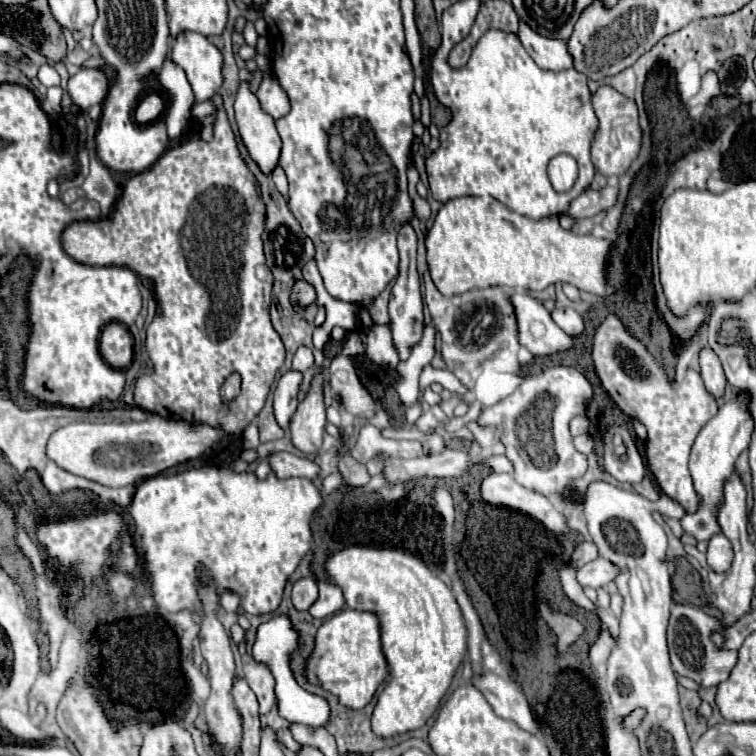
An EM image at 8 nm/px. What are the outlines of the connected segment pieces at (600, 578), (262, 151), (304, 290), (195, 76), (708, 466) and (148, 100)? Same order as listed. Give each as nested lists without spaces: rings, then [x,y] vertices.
[[[596,558],[588,564],[584,564],[582,568],[578,568],[576,580],[580,586],[590,586],[594,590],[604,588],[608,582],[612,582],[616,578],[618,570],[614,570],[614,566],[610,566],[610,562],[606,562],[604,558]]]
[[[248,82],[238,88],[234,110],[238,132],[248,150],[250,160],[264,176],[272,176],[272,172],[280,164],[282,140],[276,132],[274,120],[262,114],[258,98],[254,98],[254,92],[250,90]]]
[[[296,280],[294,282],[294,286],[290,290],[292,306],[298,306],[298,308],[306,310],[316,302],[316,298],[318,298],[316,290],[314,290],[314,286],[310,282],[306,282],[306,280]]]
[[[180,32],[170,46],[170,58],[176,66],[180,66],[186,72],[186,78],[194,90],[194,104],[200,104],[208,100],[222,84],[222,54],[220,50],[208,42],[206,36],[198,32]]]
[[[732,394],[732,398],[728,398],[726,404],[722,404],[718,408],[718,414],[702,428],[702,432],[698,434],[698,438],[692,446],[690,474],[692,474],[694,490],[700,496],[700,504],[698,504],[696,512],[686,514],[682,518],[682,528],[686,534],[696,538],[698,542],[710,540],[712,536],[720,534],[720,526],[718,526],[716,518],[718,518],[718,510],[724,500],[724,496],[722,496],[724,484],[730,478],[730,474],[734,472],[734,462],[740,456],[740,452],[748,448],[752,432],[754,432],[754,424],[750,422],[750,418],[746,418],[746,414],[742,414],[742,406],[738,406],[738,402],[734,402],[734,394]]]
[[[150,94],[140,102],[140,106],[137,106],[134,115],[135,121],[140,125],[155,122],[161,118],[162,110],[166,107],[166,103],[158,94]]]

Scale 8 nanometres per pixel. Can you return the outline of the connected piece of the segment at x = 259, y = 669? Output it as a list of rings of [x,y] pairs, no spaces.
[[[248,658],[242,666],[244,678],[250,684],[250,688],[254,690],[254,694],[258,696],[260,702],[260,714],[268,714],[270,708],[276,704],[276,694],[274,694],[274,676],[270,672],[270,668],[262,662],[256,662],[252,658]]]

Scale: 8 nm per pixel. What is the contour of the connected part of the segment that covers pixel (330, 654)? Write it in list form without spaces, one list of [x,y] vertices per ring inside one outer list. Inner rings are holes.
[[[346,608],[322,622],[314,642],[314,650],[306,660],[306,682],[316,684],[322,690],[334,694],[338,702],[346,708],[364,708],[372,700],[384,676],[388,676],[386,658],[380,646],[378,618],[370,612]]]

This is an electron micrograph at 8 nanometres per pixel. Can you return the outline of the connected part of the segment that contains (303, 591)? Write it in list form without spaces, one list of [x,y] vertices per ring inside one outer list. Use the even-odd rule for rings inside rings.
[[[302,578],[294,582],[292,604],[296,610],[308,610],[318,600],[318,584],[312,578]]]

